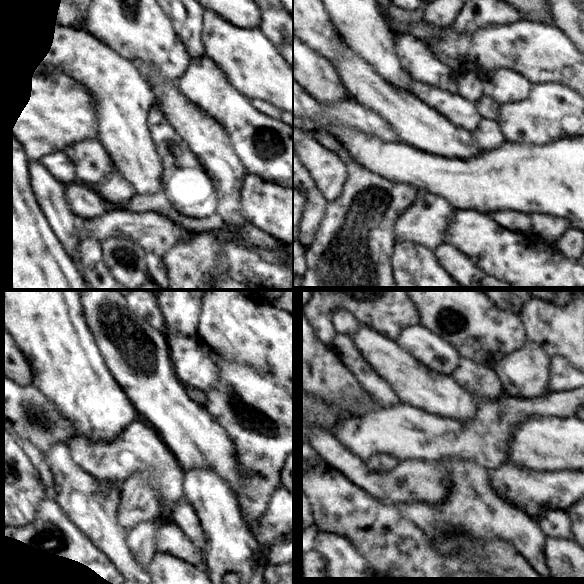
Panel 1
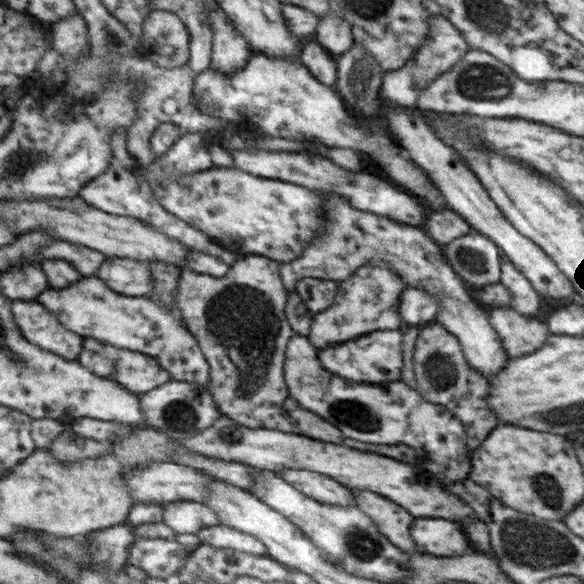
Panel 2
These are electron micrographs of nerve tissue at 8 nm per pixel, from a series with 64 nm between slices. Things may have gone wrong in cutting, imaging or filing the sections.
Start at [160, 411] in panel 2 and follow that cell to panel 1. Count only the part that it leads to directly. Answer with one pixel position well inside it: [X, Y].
[425, 222]

